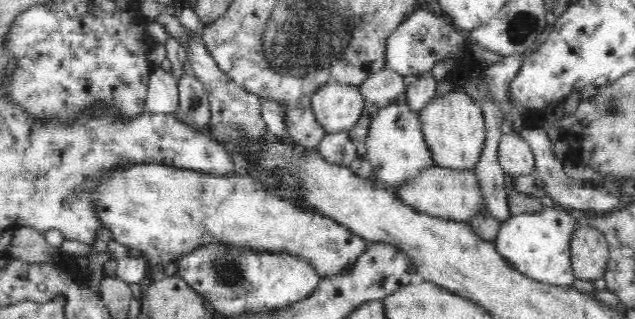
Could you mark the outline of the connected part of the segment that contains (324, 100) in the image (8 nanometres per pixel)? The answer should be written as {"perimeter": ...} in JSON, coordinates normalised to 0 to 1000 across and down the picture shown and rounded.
{"perimeter":[[[548,254],[507,260],[490,295],[490,335],[513,414],[548,408],[561,392],[576,323],[569,270]]]}

